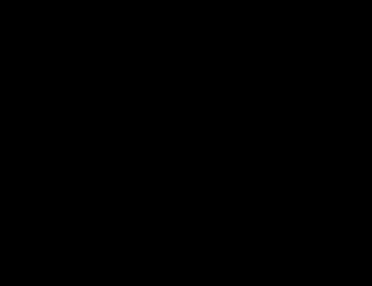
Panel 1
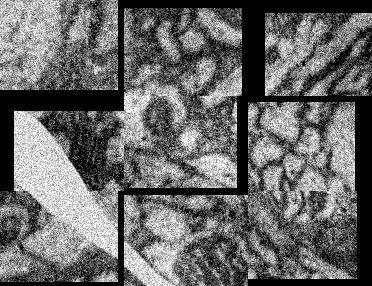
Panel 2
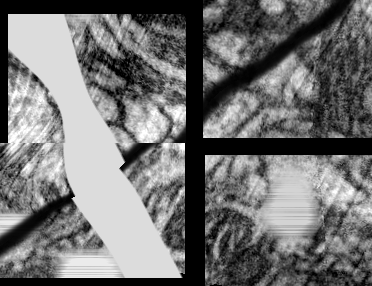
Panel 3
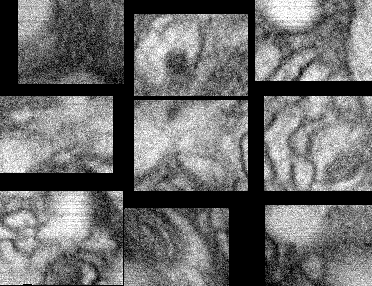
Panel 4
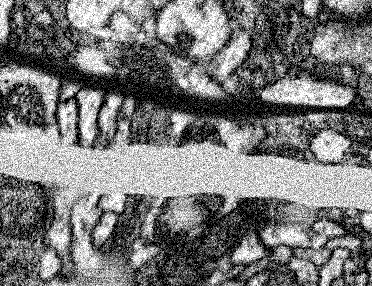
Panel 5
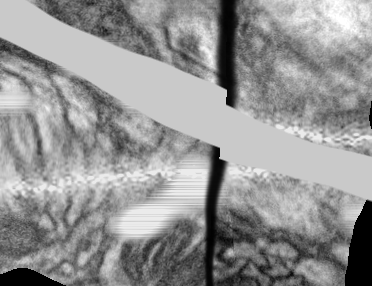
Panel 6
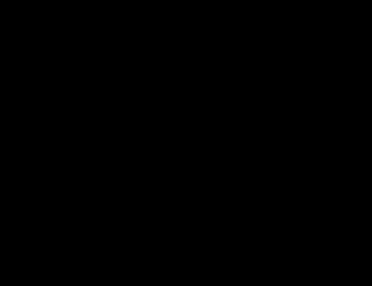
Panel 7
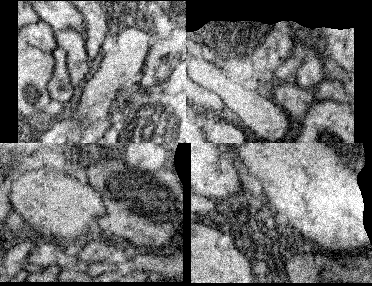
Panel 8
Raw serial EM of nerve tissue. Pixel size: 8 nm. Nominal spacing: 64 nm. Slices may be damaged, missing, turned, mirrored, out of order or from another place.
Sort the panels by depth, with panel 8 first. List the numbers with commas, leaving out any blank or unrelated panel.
8, 2, 3, 6, 4, 5

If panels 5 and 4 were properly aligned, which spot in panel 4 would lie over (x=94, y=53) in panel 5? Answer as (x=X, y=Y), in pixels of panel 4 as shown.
(x=263, y=41)

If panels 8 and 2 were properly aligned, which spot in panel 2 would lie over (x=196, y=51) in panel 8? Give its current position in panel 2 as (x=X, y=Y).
(x=300, y=28)

